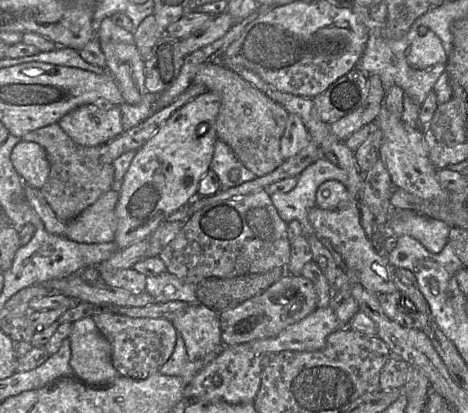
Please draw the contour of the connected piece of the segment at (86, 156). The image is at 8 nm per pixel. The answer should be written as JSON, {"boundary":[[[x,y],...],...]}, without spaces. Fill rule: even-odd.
{"boundary":[[[58,123],[32,130],[26,133],[22,140],[38,143],[47,153],[50,163],[49,177],[39,190],[62,222],[68,223],[112,189],[113,164],[101,161],[101,145],[83,146],[76,143]]]}

